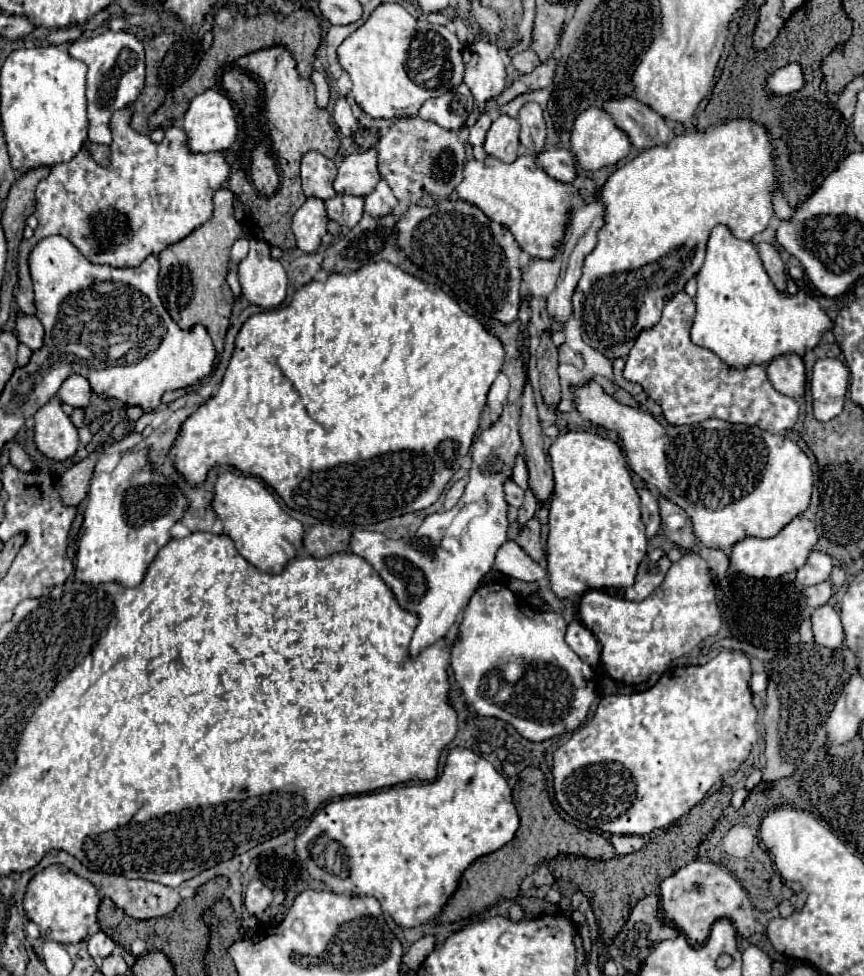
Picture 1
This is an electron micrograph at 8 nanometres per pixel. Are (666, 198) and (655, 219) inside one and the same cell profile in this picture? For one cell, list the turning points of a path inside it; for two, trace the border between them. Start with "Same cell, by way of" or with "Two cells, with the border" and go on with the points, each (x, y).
Same cell, by way of (667, 210)

